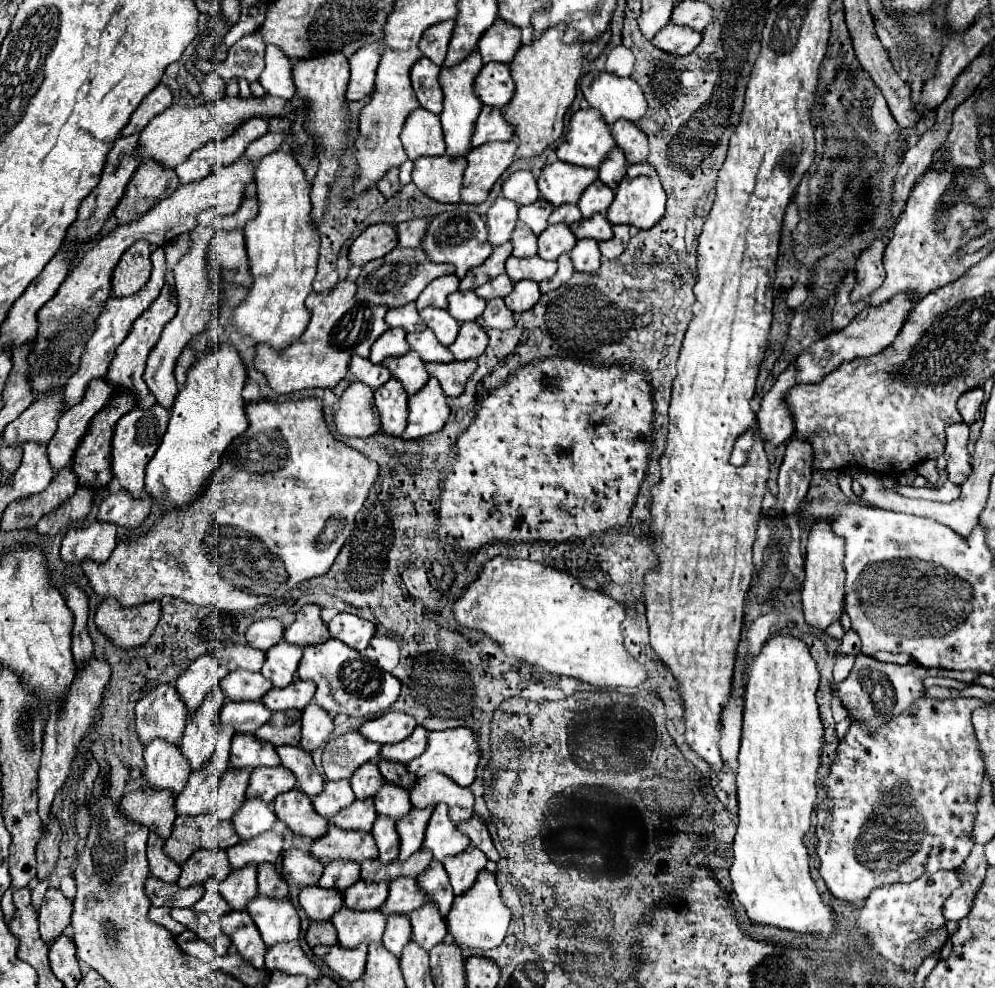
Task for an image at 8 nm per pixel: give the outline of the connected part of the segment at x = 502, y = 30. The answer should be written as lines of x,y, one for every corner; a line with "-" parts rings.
499,17
495,19
495,25
491,25
487,33
483,33
477,47
483,57
483,63
489,63
489,61
511,63
517,49
521,47
521,29
515,29
515,25
507,25

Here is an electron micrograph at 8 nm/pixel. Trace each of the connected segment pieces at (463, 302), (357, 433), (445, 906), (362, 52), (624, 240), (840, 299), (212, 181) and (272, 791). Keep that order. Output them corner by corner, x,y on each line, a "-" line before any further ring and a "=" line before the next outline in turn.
455,291
449,295
447,311
459,321
475,321
485,309
485,301
477,297
473,291
=
353,381
335,411
335,425
345,437
371,437
379,429
379,411
375,409
373,389
359,381
=
431,861
427,873
423,873
423,877
417,877
417,883
437,903
441,915
445,917
451,909
451,903
453,903
455,895
451,893
451,883
449,883
447,871
443,869
443,863
441,861
=
377,41
373,45
361,47
357,53
351,55
351,79
347,85
347,101
359,101
373,93
375,89
375,71
381,59
383,43
=
613,225
613,237
609,241
599,241
601,255
607,259
617,259
629,243
629,227
627,225
=
855,273
847,275
845,281
843,281
843,283
839,285
839,289
837,289
835,307
833,307
833,325
835,325
835,329
845,327
861,309
867,307
865,301
859,301
857,305
853,305
853,303
849,301
849,293
851,293
853,285
855,285
=
243,155
237,163
207,175
203,181
179,185
171,197
153,205
143,217
127,225
117,225
79,257
79,263
69,271
69,277
61,283
55,297
49,299
39,311
39,333
29,357
33,373
31,387
35,395
65,385
67,377
71,377
75,369
79,369
79,359
85,351
85,343
89,341
91,331
95,331
95,319
99,317
103,303
111,295
111,273
125,249
139,239
147,239
147,243
163,247
175,237
189,233
195,227
195,217
209,207
219,207
222,216
233,215
241,205
243,189
247,187
247,183
253,181
253,169
255,165
=
277,765
275,769
255,769
249,779
247,797
249,799
263,799
265,803
271,803
279,793
291,791
295,787
295,775
285,769
283,765

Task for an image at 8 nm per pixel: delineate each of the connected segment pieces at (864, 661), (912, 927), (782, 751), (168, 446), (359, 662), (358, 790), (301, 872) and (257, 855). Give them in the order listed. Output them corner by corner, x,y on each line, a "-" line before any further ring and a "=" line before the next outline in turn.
859,655
849,677
843,683
835,685
833,695
841,699
841,703
847,707
849,715
855,721
865,721
871,729
877,729
879,725
885,725
889,719
897,717
903,713
915,699
925,695
925,677
951,677
957,681
967,681
971,683
979,673
955,673
949,669
923,669
917,663
907,663
907,665
893,665
893,663
881,663
873,657
=
955,871
925,873
911,883
895,883
879,887
867,897
865,907
859,913
857,927
871,941
881,957
895,963
901,969
915,971
923,957
929,955
939,941
945,941
947,929
943,919
943,903
959,887
=
773,635
759,651
759,655
749,663
747,669
747,693
745,693
745,713
743,713
743,735
741,735
741,749
739,749
739,767
737,767
737,799
739,799
739,827
733,841
733,867
731,867
731,879
733,879
733,891
739,897
741,905
745,907
749,919
761,923
761,925
773,925
779,929
789,929
795,933
819,933
827,939
833,937
833,917
831,911
823,905
821,895
811,879
809,873
809,851
803,843
805,833
811,825
811,813
813,805
817,803
817,769
819,769
819,755
823,745
823,725
819,719
819,709
815,701
819,685
819,671
815,665
815,659
811,657
807,645
799,641
793,635
=
219,343
213,353
197,357
187,371
187,383
171,407
167,433
147,465
145,491
155,499
159,499
159,493
167,493
163,513
195,501
227,445
247,429
249,421
241,397
245,379
245,365
231,343
=
329,639
319,645
303,647
303,657
299,663
299,679
311,679
317,683
315,701
319,707
329,711
331,715
347,713
355,717
381,715
389,711
389,707
399,697
401,683
387,671
373,665
359,651
351,649
339,639
=
371,761
363,763
351,777
351,787
353,787
353,793
357,795
357,799
373,797
381,789
383,783
385,781
383,781
377,765
=
287,849
283,855
283,871
299,883
299,887
307,885
317,885
321,873
323,873
323,863
317,857
311,857
309,851
303,849
=
275,831
261,833
259,837
253,837
251,841
239,841
237,845
227,849
229,863
233,869
239,869
251,861
255,863
277,863
283,849
283,837

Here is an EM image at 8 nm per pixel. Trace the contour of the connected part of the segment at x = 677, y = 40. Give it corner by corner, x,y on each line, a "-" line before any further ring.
667,25
653,37
651,43
669,55
685,57
701,43
701,33
681,25

